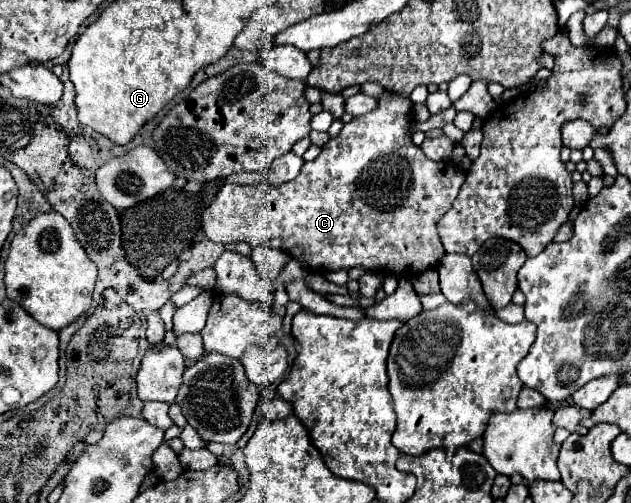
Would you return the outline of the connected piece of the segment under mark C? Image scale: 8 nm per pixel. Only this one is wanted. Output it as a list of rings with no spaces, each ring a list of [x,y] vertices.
[[[392,92],[382,96],[376,110],[352,118],[344,124],[338,136],[330,138],[322,146],[316,160],[304,162],[294,180],[280,186],[272,186],[268,182],[248,186],[226,182],[212,204],[204,210],[202,230],[212,242],[248,242],[250,246],[264,244],[274,250],[290,252],[294,260],[306,264],[310,272],[318,274],[364,266],[366,270],[396,278],[414,278],[416,274],[438,268],[438,262],[446,252],[436,224],[448,208],[452,208],[452,202],[464,182],[464,174],[454,162],[434,162],[426,158],[408,134],[410,120],[410,98]]]

